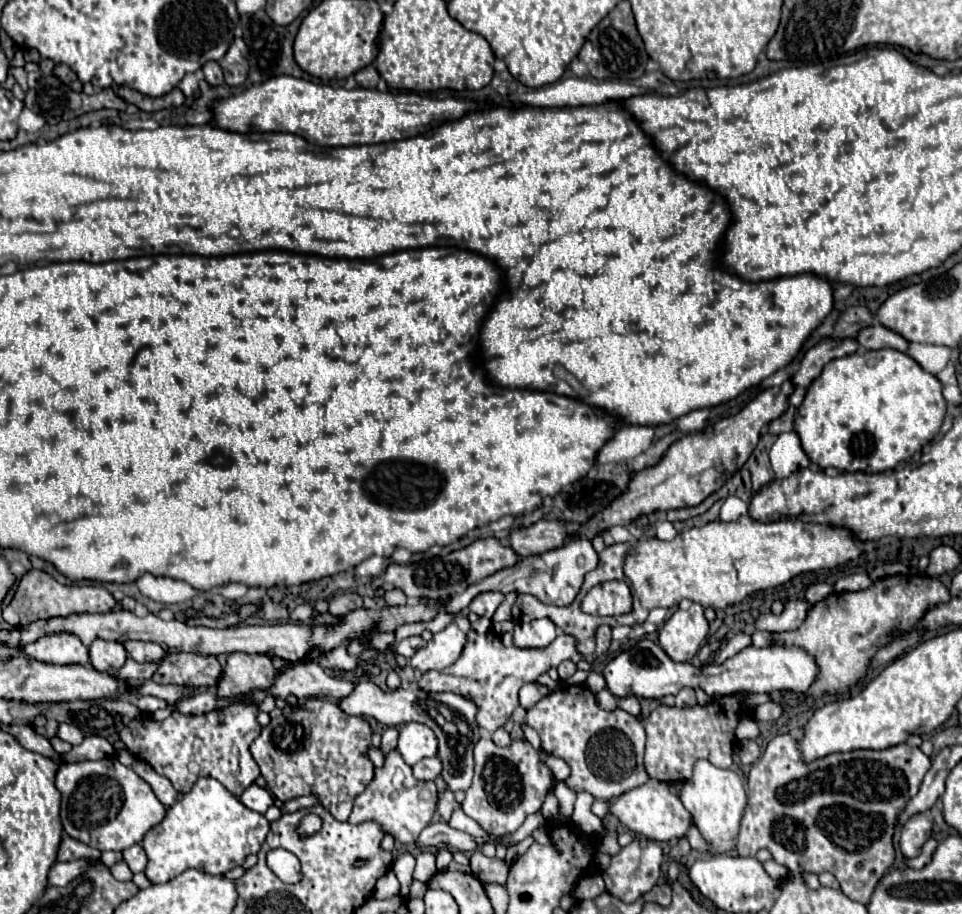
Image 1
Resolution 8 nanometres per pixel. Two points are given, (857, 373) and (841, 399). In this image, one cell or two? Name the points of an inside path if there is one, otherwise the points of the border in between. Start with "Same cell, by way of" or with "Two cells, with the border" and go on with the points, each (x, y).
Same cell, by way of (852, 390)

